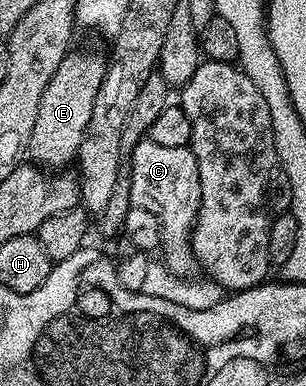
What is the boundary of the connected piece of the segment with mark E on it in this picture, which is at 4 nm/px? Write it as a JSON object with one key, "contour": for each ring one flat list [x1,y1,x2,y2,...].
{"contour":[[68,55,56,67,44,95,40,99,40,111,36,115,36,127,28,146,28,157,35,166,47,165,53,171,62,171,66,164,78,155,80,143,86,138,86,128,92,119,92,103,102,86,107,62,98,57,74,57]]}

